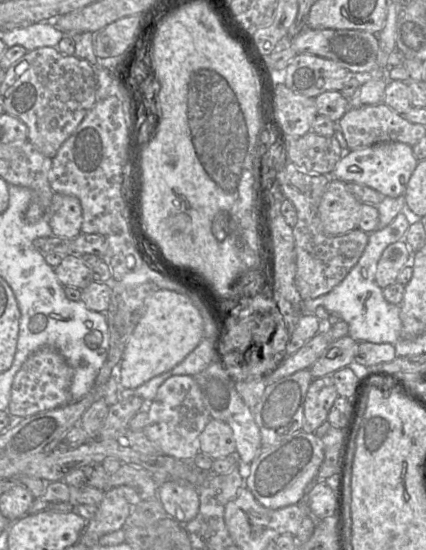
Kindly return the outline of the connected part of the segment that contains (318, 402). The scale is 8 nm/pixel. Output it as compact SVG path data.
M331 375L313 379L305 399L302 431L314 433L327 421L329 411L338 397Z

